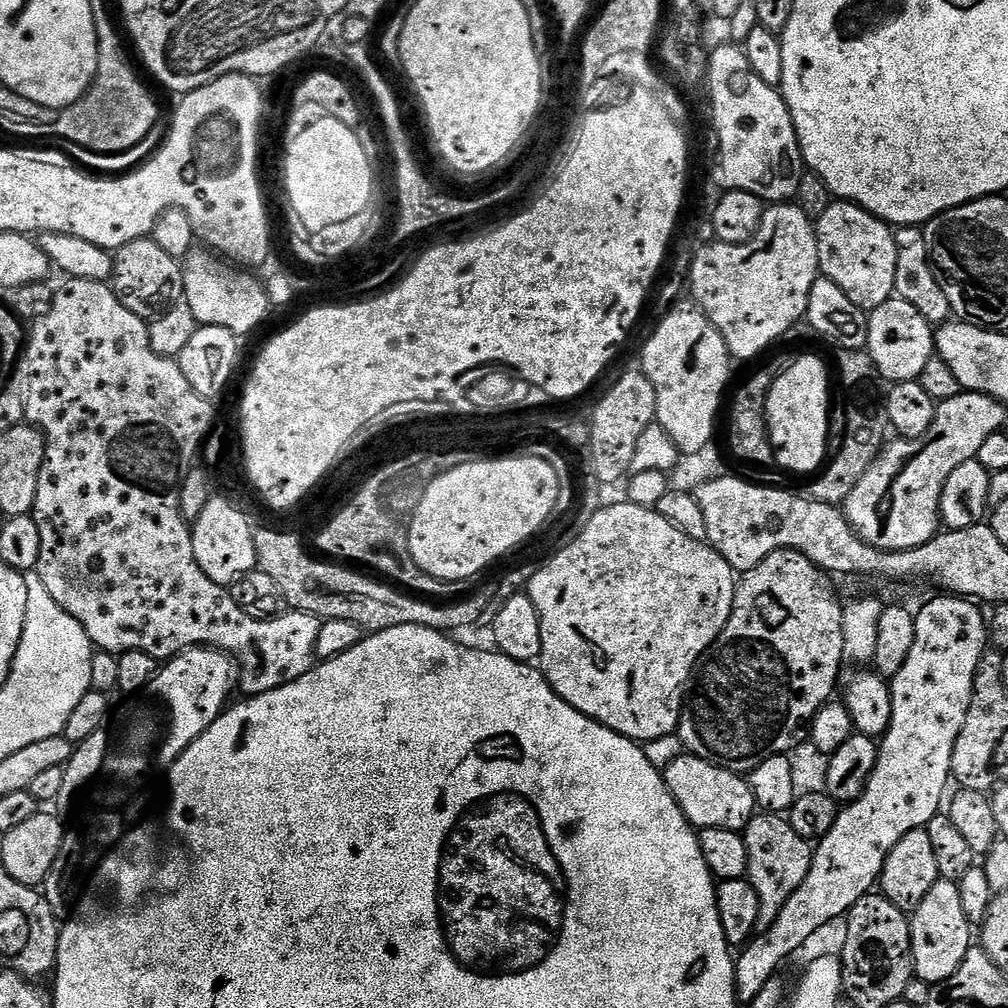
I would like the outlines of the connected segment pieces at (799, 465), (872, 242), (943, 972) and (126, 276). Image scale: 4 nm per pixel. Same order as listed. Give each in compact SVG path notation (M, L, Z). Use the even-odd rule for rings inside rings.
M804 356L789 363L774 382L768 395L768 433L775 463L786 471L815 473L825 463L829 455L828 368L818 357Z
M833 202L821 216L815 217L814 227L823 279L834 282L834 286L840 287L842 294L865 313L873 312L882 306L882 302L893 299L898 246L889 225L857 204Z
M937 880L934 886L930 886L930 894L926 894L926 898L922 898L922 902L917 906L915 912L911 913L910 923L912 926L910 930L912 966L915 979L925 980L927 984L931 985L941 984L944 980L948 980L950 974L954 974L954 970L958 970L958 966L962 966L962 958L966 958L966 954L974 946L974 940L972 940L974 926L962 910L959 883L955 880Z
M151 238L135 240L115 249L112 257L114 270L110 281L114 294L126 310L138 314L138 318L154 321L166 310L182 303L184 298L184 270L179 259L171 257Z

